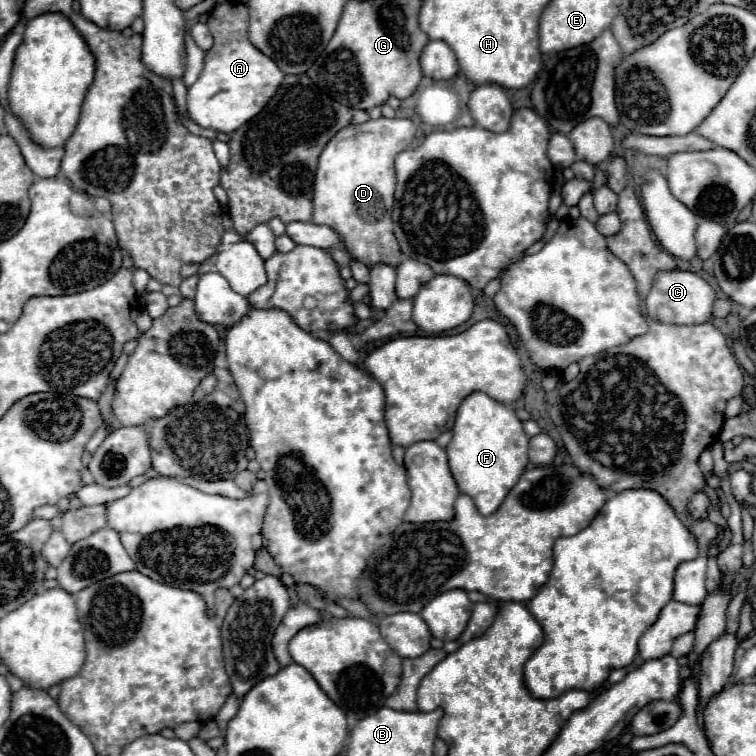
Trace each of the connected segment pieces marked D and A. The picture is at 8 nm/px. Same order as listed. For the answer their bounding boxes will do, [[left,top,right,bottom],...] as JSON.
[[313,118,415,268],[187,2,285,134]]

